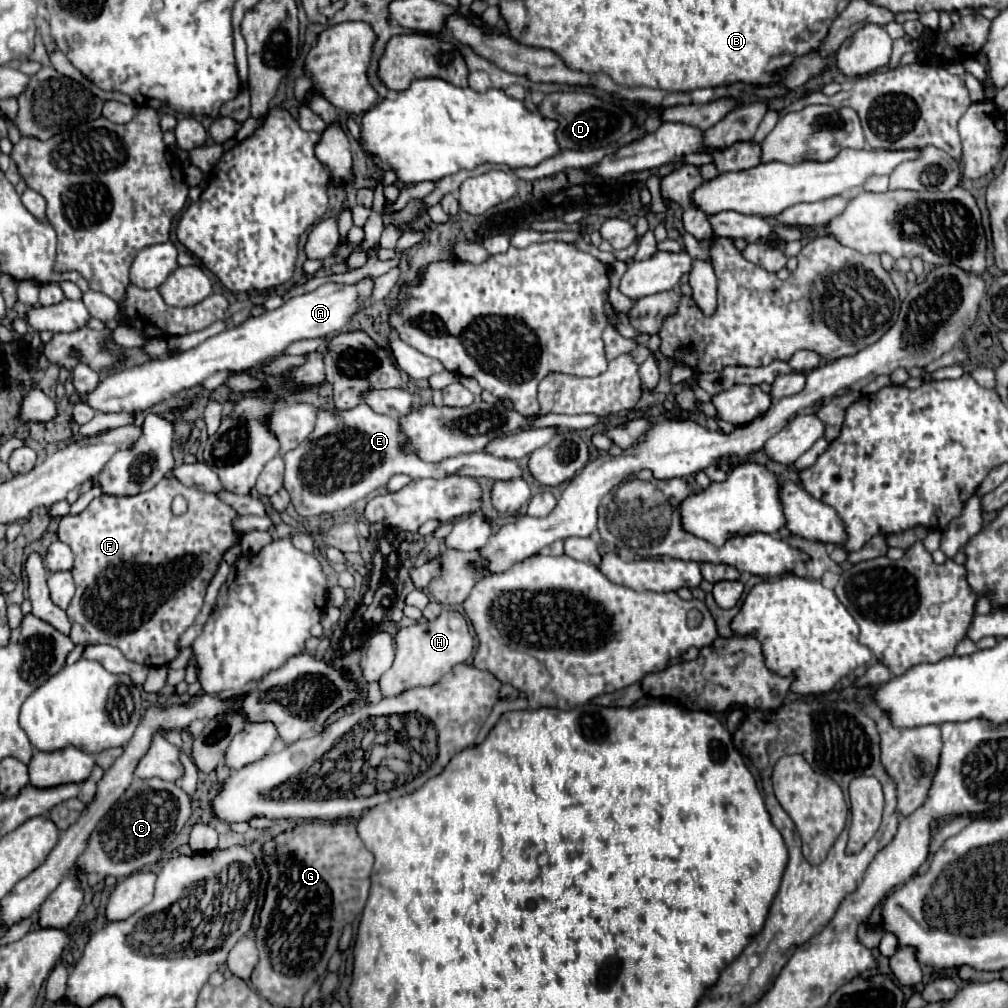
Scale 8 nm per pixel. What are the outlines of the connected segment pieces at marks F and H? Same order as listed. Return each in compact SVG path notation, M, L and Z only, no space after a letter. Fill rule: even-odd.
M166 476L152 490L128 498L102 494L94 498L82 514L64 516L58 526L58 540L74 552L72 576L76 582L76 596L66 610L72 622L72 642L84 646L110 644L130 662L144 666L170 664L180 652L178 640L182 632L194 624L202 610L208 582L216 574L222 556L242 538L242 534L234 530L236 518L238 512L216 494L188 488L176 476ZM176 494L182 494L188 502L188 510L182 516L174 516L170 510Z
M444 610L436 620L418 620L416 626L400 628L394 636L396 642L396 656L390 670L386 670L380 678L380 692L382 696L398 696L416 686L432 686L436 684L452 666L466 662L474 652L474 638L470 636L468 622L464 614Z

